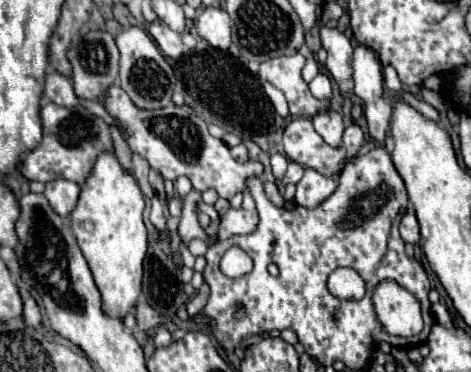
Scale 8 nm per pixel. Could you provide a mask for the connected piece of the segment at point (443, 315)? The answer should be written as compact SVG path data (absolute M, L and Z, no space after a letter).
M442 301L432 304L431 312L437 319L436 320L437 323L443 325L444 327L447 327L448 329L454 327L454 323L452 322L452 320L449 320L450 319L449 311Z

